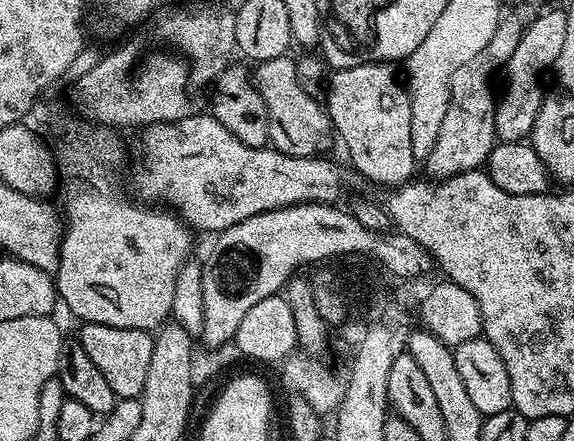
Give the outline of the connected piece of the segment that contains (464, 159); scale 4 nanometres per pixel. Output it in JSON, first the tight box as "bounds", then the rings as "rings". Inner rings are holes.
{"bounds":[422,19,525,180],"rings":[[[501,19],[490,46],[476,54],[466,66],[454,73],[450,86],[450,102],[446,106],[446,115],[442,118],[442,127],[438,130],[438,142],[434,150],[422,161],[427,175],[433,180],[445,180],[454,174],[475,172],[488,163],[492,147],[498,143],[496,138],[496,101],[497,93],[492,93],[492,79],[499,77],[510,62],[510,54],[518,47],[520,35],[525,25],[516,20]]]}

